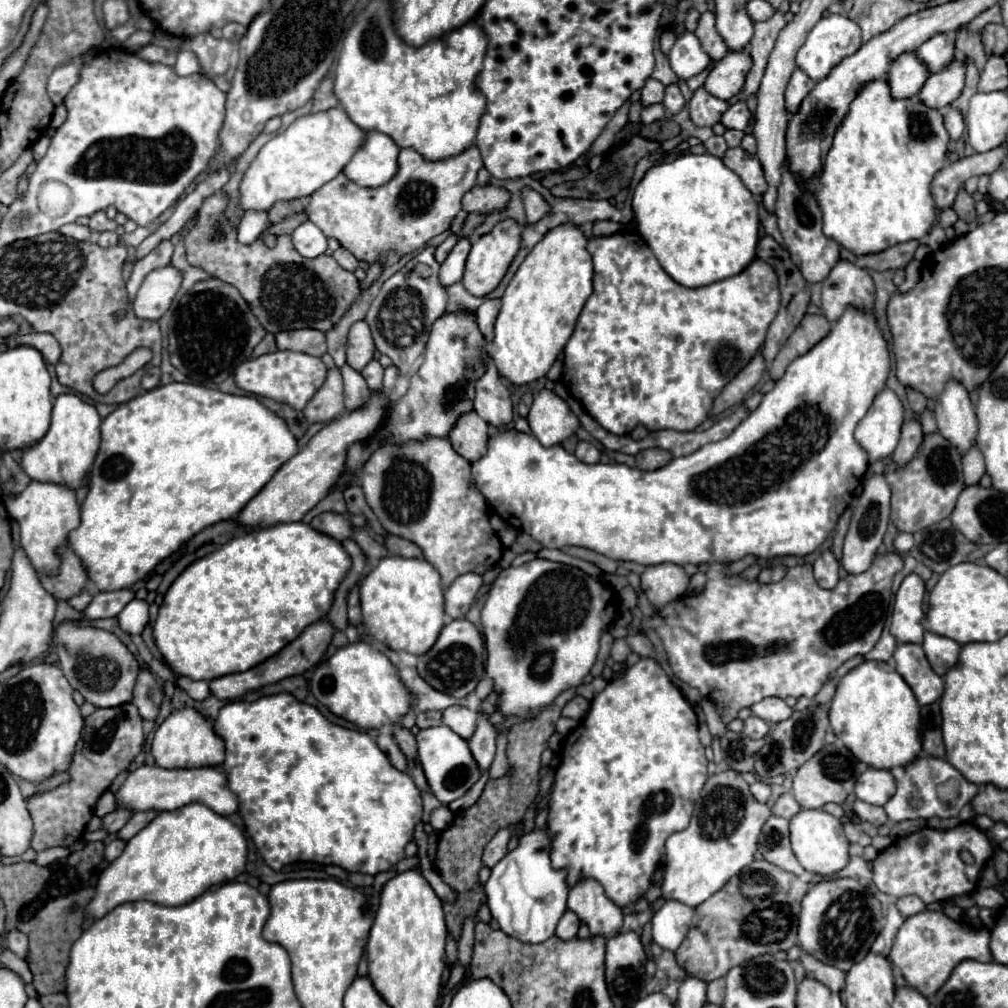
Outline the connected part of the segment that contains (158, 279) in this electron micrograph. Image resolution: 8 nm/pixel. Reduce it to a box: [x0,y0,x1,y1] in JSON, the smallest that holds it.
[133,266,181,320]

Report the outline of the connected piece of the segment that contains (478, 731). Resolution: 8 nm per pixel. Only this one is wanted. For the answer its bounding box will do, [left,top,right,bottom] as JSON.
[469,712,497,772]

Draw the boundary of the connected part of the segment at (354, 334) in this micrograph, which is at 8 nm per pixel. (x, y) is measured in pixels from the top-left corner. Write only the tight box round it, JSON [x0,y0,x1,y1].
[345,320,375,372]

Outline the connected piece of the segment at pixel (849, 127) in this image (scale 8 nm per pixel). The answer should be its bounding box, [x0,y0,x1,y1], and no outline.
[817,76,949,256]

